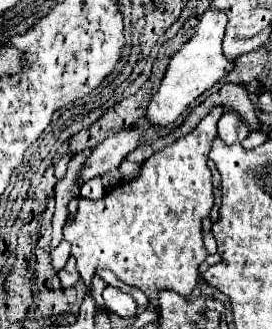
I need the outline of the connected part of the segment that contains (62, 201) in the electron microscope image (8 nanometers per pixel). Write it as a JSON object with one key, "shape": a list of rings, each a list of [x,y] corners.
{"shape":[[[85,149],[70,161],[65,177],[55,187],[55,211],[52,219],[51,250],[55,249],[63,239],[62,228],[68,217],[68,204],[80,196],[78,175],[84,163],[91,154],[92,149]]]}

